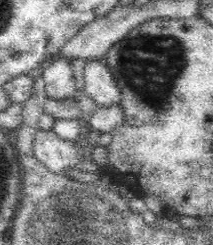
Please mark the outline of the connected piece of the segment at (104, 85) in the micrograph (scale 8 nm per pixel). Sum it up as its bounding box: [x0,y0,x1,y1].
[80,57,121,107]

